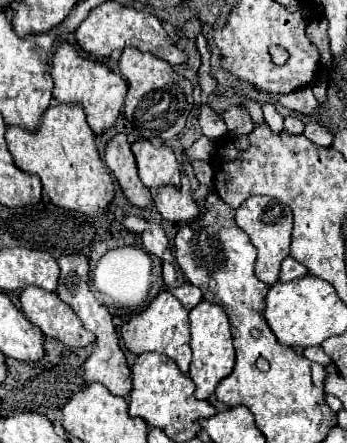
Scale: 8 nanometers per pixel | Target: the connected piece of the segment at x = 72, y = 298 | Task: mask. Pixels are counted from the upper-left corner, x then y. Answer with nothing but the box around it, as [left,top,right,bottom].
[57,254,131,396]

